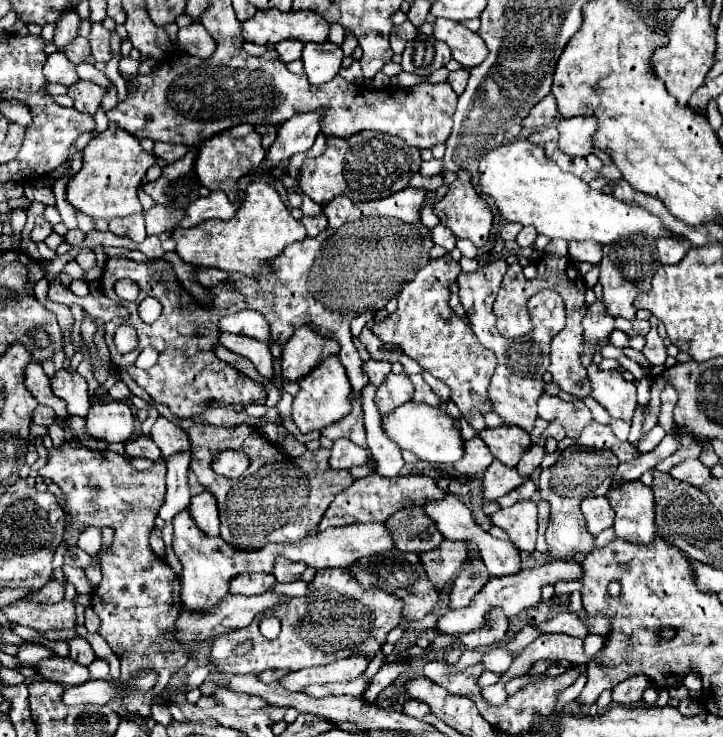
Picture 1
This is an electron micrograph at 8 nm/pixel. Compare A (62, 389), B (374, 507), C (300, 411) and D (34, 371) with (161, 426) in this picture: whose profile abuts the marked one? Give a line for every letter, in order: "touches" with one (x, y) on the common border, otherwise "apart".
A: apart
B: apart
C: apart
D: apart

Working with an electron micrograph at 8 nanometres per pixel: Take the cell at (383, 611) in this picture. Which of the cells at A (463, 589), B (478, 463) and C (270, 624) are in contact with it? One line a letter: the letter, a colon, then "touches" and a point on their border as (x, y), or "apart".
A: apart
B: apart
C: touches (266, 636)

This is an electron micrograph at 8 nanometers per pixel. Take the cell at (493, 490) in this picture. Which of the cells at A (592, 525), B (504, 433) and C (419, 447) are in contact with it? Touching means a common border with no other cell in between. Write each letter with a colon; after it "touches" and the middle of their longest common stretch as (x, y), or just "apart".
A: apart
B: touches (504, 465)
C: apart

